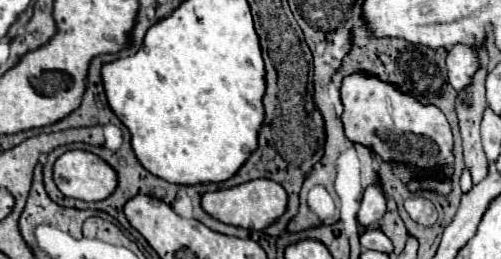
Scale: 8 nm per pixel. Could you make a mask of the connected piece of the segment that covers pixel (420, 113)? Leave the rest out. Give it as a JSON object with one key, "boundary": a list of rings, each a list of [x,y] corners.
{"boundary":[[[356,71],[348,77],[342,79],[340,85],[340,101],[342,101],[342,115],[340,121],[344,123],[344,135],[348,141],[356,145],[364,145],[370,151],[374,151],[382,161],[386,163],[404,163],[398,161],[396,151],[380,139],[378,133],[418,133],[426,135],[436,141],[438,151],[440,151],[440,169],[442,169],[442,179],[434,179],[430,173],[426,175],[416,175],[408,181],[406,189],[412,193],[418,191],[430,191],[436,195],[448,195],[452,191],[452,171],[454,171],[454,155],[452,155],[452,131],[446,121],[446,115],[434,107],[434,105],[422,105],[416,97],[410,97],[410,93],[402,93],[398,85],[390,85],[388,81],[378,81],[378,75],[370,75],[366,71]]]}

